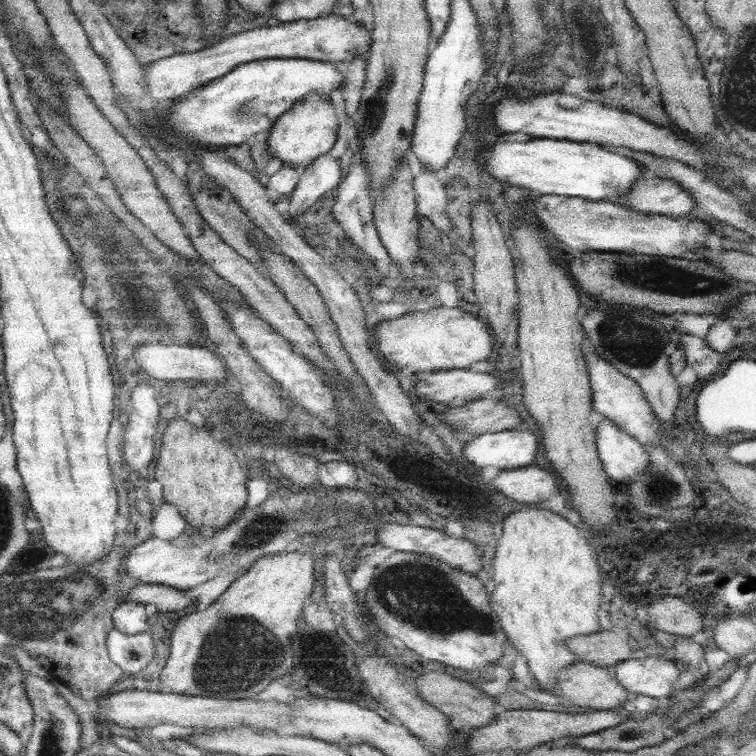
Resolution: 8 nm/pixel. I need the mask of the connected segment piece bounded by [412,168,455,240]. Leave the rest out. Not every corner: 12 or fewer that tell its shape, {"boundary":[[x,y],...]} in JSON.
{"boundary":[[421,168],[412,190],[416,212],[455,240],[445,215],[447,190],[432,170]]}

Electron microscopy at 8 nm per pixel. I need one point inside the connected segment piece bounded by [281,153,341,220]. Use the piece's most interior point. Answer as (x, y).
(321, 175)

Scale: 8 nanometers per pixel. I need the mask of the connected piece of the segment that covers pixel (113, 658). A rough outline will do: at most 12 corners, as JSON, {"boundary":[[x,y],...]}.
{"boundary":[[147,630],[106,636],[109,661],[131,677],[149,665],[155,643]]}

